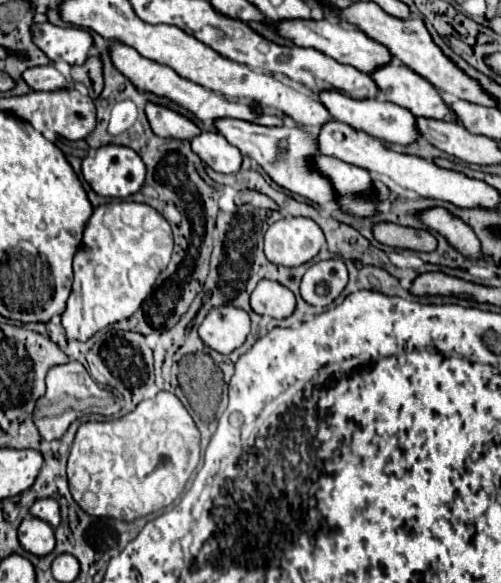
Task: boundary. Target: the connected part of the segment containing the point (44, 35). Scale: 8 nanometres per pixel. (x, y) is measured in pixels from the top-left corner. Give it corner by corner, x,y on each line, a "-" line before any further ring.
34,24
32,38
44,54
56,62
58,58
68,64
84,64
88,60
88,52
94,46
94,40
88,30
76,26
54,26
54,24

